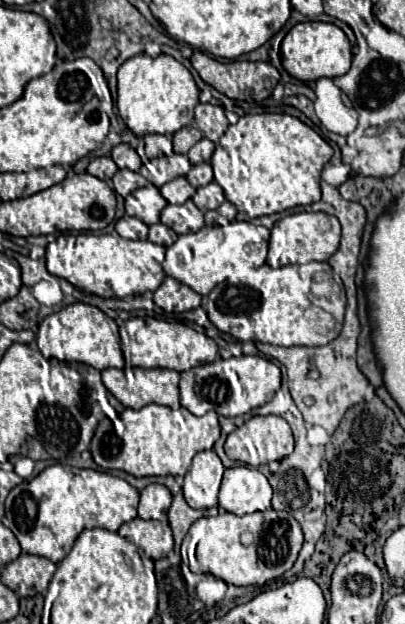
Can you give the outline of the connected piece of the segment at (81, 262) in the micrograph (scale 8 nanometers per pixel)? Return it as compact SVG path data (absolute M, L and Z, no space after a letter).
M63 233L47 246L45 252L46 267L49 274L53 274L57 278L65 278L75 288L89 292L89 294L97 294L101 298L125 298L125 296L133 296L133 294L143 294L147 290L155 292L165 278L165 272L161 268L163 258L165 258L165 248L159 244L153 244L149 240L145 240L145 242L125 240L121 236L111 236L111 234L93 236L91 233Z

